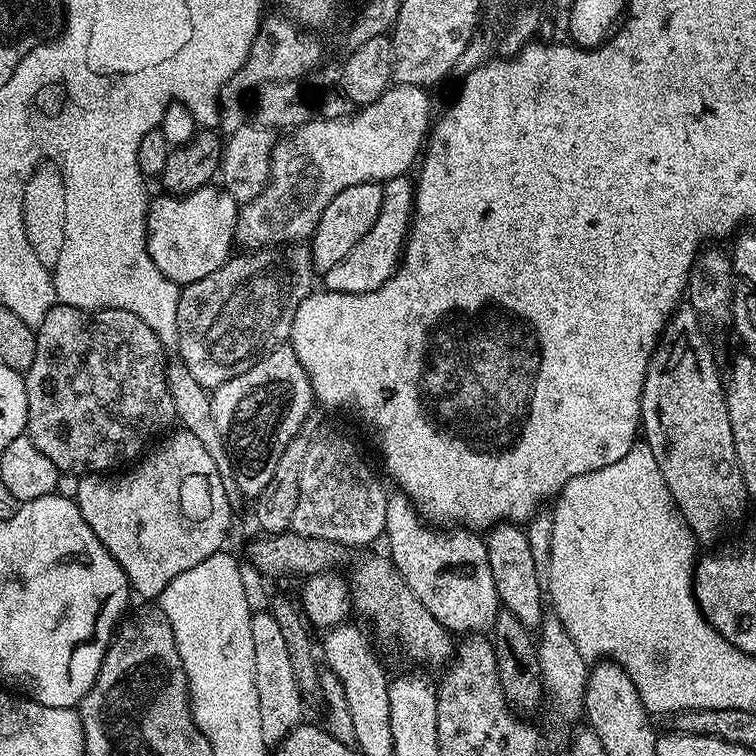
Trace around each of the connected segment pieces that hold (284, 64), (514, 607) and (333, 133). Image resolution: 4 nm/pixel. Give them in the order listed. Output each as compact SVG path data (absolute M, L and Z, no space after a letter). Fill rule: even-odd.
M265 19L256 32L246 62L237 70L234 78L230 78L230 82L224 84L224 88L220 92L220 123L218 128L221 133L233 132L246 123L244 95L248 91L249 95L257 86L270 82L299 81L300 76L306 75L319 62L319 38L308 30L296 32L297 25L291 19L288 20Z
M516 522L494 524L487 533L486 543L490 574L494 574L494 590L498 590L503 611L514 614L527 628L539 629L546 615L546 588L542 583L541 569L530 555L527 531Z
M396 82L384 91L382 98L357 107L350 116L333 120L313 118L304 125L285 131L281 135L284 137L281 140L279 137L272 145L268 185L262 190L262 194L258 194L258 198L239 205L235 243L244 244L240 246L245 249L255 250L307 241L318 226L318 218L322 218L322 210L330 206L334 194L342 194L346 186L358 186L362 182L374 184L405 175L409 171L407 168L412 163L417 163L430 131L433 116L427 94L429 93L418 85Z

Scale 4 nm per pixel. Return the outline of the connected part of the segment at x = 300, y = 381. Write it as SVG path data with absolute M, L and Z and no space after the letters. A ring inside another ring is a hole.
M291 343L281 344L272 352L267 352L250 370L230 378L222 386L218 386L211 393L212 416L218 434L224 439L225 448L233 462L234 478L243 495L255 498L262 490L266 490L266 482L274 474L274 466L278 466L278 458L282 458L282 450L304 427L304 420L314 408L314 397L310 378L298 362L298 354L294 354Z

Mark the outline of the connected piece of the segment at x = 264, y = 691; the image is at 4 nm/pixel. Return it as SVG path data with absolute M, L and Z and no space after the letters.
M268 610L253 611L250 630L254 634L254 682L258 686L258 707L262 709L262 738L270 746L275 746L300 725L306 701L295 681L281 627L271 613Z

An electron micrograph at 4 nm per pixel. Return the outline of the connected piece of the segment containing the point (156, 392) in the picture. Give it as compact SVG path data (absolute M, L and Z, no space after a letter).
M55 304L34 329L37 350L24 376L28 399L26 435L60 472L78 477L111 473L135 461L153 441L163 437L177 423L165 372L166 349L156 332L150 330L138 314L130 314L130 310L89 310Z

